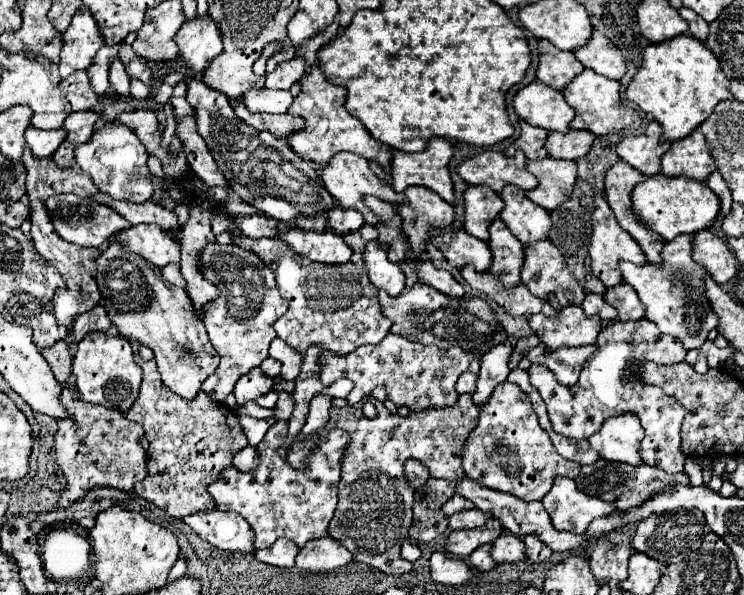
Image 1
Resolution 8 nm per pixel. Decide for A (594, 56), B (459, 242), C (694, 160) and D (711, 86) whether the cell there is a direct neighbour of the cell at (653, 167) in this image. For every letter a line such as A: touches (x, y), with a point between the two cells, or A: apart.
A: apart
B: apart
C: touches (661, 156)
D: touches (661, 130)

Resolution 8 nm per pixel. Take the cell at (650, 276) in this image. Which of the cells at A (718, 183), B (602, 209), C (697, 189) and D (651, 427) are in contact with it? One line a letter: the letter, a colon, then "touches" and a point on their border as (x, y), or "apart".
A: apart
B: touches (627, 261)
C: touches (678, 235)
D: touches (666, 333)

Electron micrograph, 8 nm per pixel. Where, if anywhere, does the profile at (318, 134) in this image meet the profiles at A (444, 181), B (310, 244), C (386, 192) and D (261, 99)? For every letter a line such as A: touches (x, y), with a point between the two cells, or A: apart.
A: touches (390, 159)
B: apart
C: touches (347, 151)
D: touches (291, 104)

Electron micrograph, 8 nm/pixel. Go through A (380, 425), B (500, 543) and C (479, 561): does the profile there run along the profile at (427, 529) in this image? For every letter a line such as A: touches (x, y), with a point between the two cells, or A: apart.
A: touches (412, 513)
B: apart
C: apart

